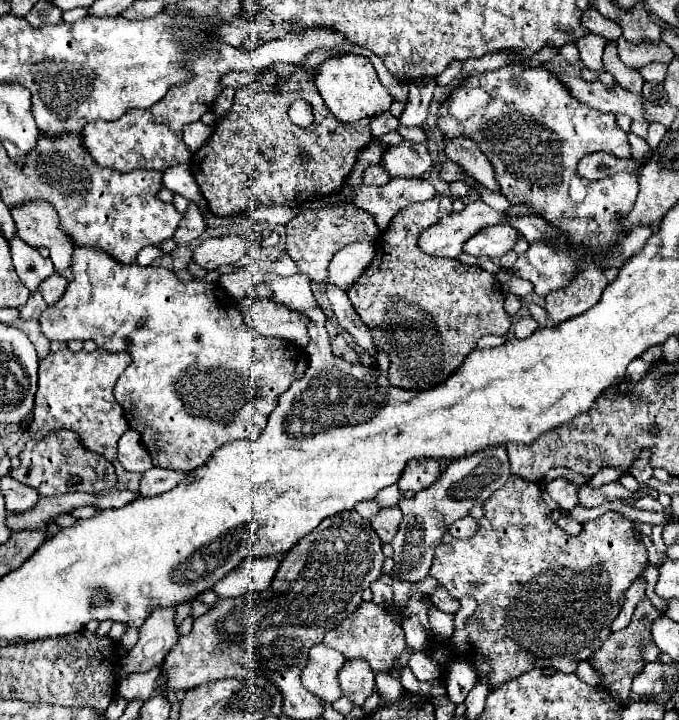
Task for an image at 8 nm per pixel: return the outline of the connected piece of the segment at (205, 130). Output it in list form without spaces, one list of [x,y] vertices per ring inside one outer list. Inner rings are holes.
[[[191,122],[185,126],[185,144],[197,152],[205,142],[207,138],[213,134],[213,130],[209,126],[205,126],[203,122]]]

